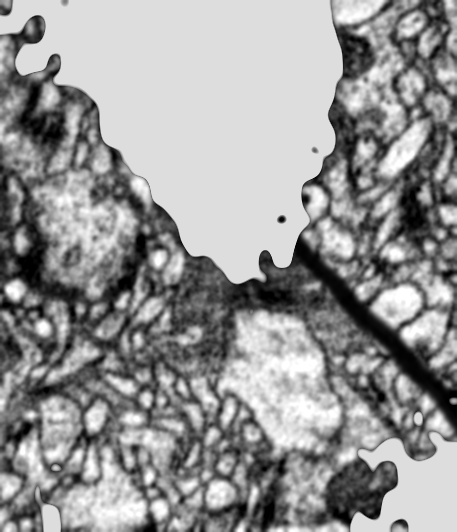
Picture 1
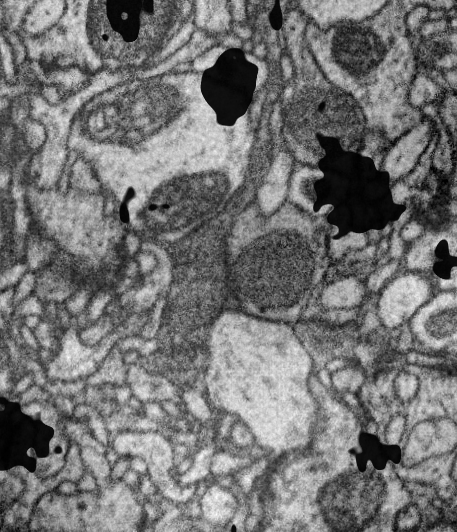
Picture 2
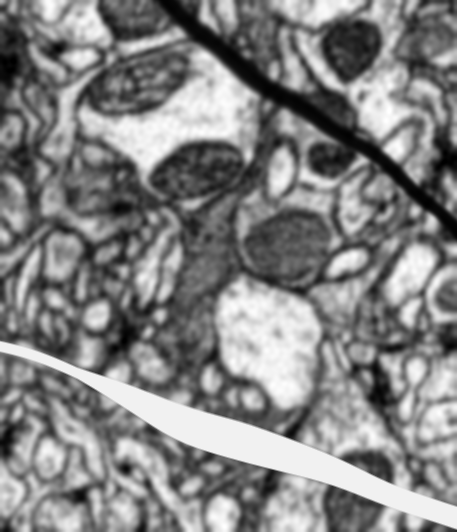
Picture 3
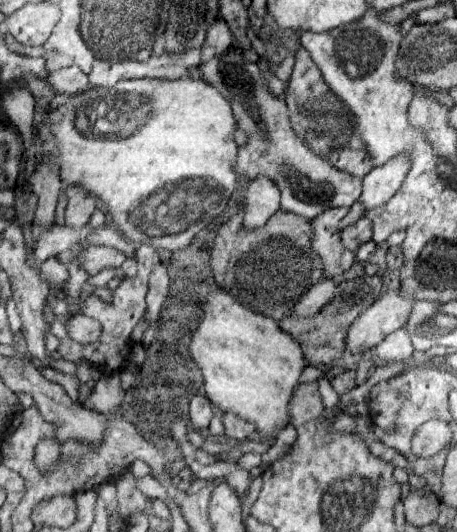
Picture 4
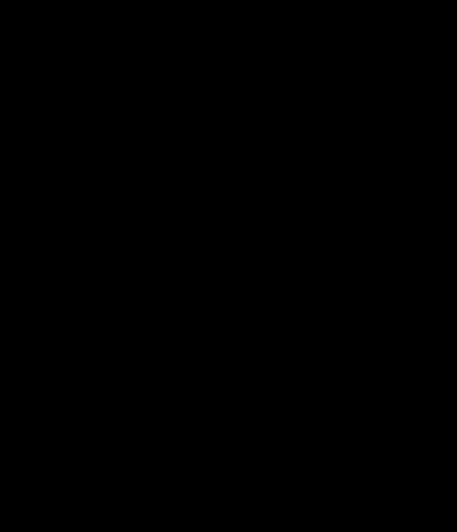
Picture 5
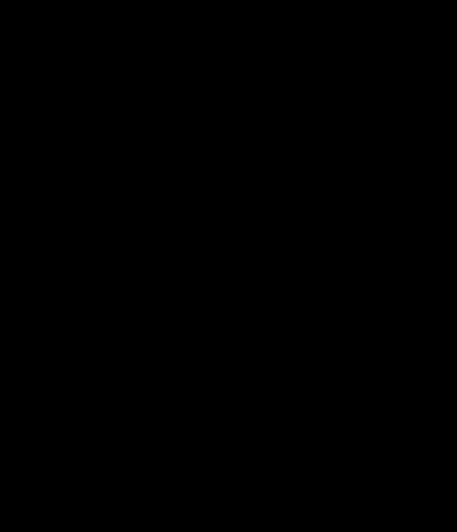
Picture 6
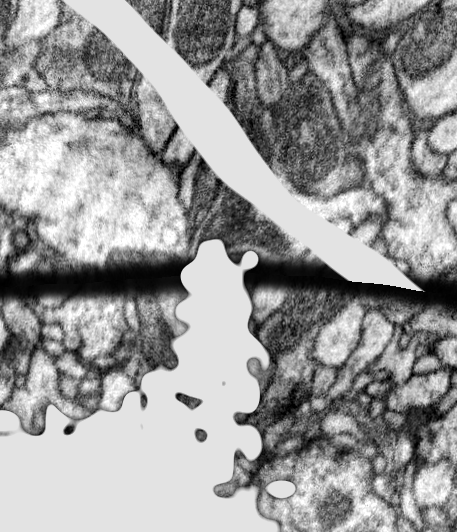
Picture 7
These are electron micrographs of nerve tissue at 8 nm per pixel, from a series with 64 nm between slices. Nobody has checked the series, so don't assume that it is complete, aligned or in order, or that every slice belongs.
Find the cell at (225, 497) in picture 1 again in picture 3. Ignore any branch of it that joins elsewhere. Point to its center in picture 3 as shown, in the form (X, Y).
(224, 514)

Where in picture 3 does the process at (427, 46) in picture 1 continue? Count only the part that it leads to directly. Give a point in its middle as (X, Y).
(429, 8)

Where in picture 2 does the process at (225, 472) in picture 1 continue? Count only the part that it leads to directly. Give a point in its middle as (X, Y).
(223, 464)

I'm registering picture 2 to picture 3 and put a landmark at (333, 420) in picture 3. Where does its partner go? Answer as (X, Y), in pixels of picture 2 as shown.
(319, 447)

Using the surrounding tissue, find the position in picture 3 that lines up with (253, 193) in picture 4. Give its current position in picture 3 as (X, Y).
(267, 170)

